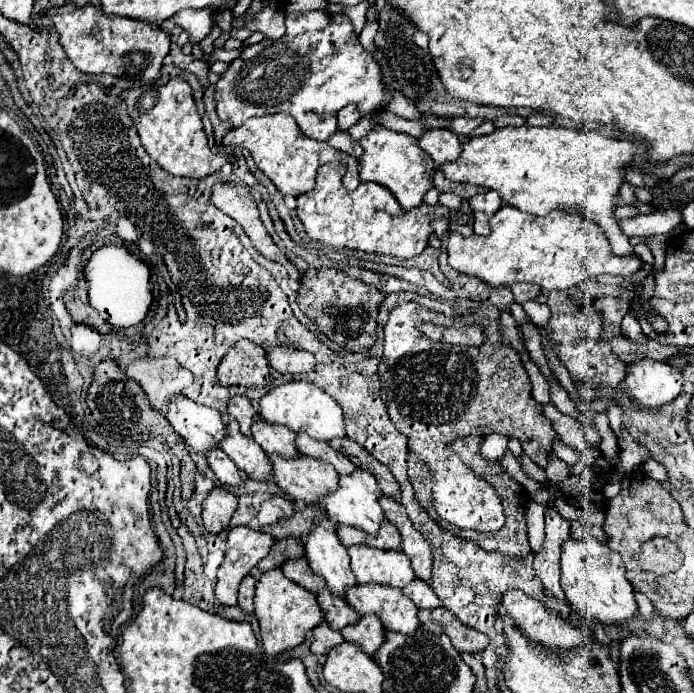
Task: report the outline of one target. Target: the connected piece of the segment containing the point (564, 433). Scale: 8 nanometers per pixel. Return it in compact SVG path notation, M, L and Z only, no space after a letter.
M552 402L544 404L542 410L544 410L544 416L552 422L554 430L558 432L558 436L560 436L560 440L564 444L568 444L570 448L574 448L576 452L584 452L588 448L588 442L584 438L584 432L580 428L578 420L574 420L570 416L562 414L560 410L556 410L556 406Z

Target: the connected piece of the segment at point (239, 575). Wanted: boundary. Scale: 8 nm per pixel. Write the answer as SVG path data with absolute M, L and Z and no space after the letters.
M236 526L228 532L224 562L216 578L216 598L224 606L238 602L238 584L270 552L272 542L274 538L270 534L258 532L252 526Z

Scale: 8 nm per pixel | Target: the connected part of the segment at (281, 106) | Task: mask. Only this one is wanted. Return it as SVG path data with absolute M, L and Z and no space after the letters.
M304 12L288 16L288 30L284 40L278 42L262 40L254 46L242 50L242 56L236 58L228 72L220 76L216 84L216 110L220 120L230 120L234 126L240 126L252 116L266 116L266 114L292 114L302 134L314 140L328 140L336 132L336 114L346 104L360 106L360 114L374 114L388 106L392 94L386 90L382 80L382 68L368 54L358 36L354 34L354 26L348 16L344 14L330 14L330 12Z

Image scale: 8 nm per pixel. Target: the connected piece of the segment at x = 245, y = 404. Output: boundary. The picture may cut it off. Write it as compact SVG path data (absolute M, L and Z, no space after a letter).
M232 396L228 402L228 414L238 420L244 436L252 436L250 426L252 426L252 416L256 414L256 410L252 408L252 404L246 396Z

